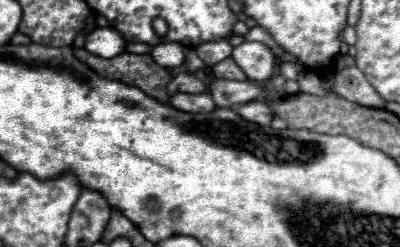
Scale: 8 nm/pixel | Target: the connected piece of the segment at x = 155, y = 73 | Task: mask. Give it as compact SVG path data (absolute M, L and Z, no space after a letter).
M77 48L75 56L83 60L89 68L93 68L99 76L119 80L129 86L137 86L151 98L169 104L169 94L167 94L167 84L171 82L169 72L159 66L149 54L131 54L123 52L111 60L103 60L85 48Z

